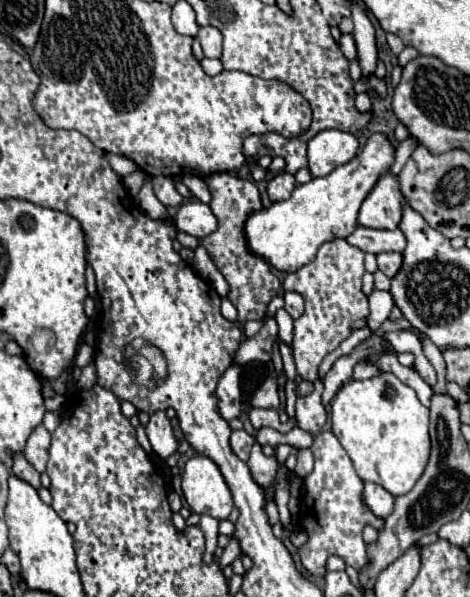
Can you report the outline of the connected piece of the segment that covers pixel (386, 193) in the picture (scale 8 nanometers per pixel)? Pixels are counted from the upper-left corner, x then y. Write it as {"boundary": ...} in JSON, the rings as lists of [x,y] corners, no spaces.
{"boundary":[[[383,174],[359,210],[359,224],[367,228],[395,230],[401,220],[399,180],[393,174]]]}

